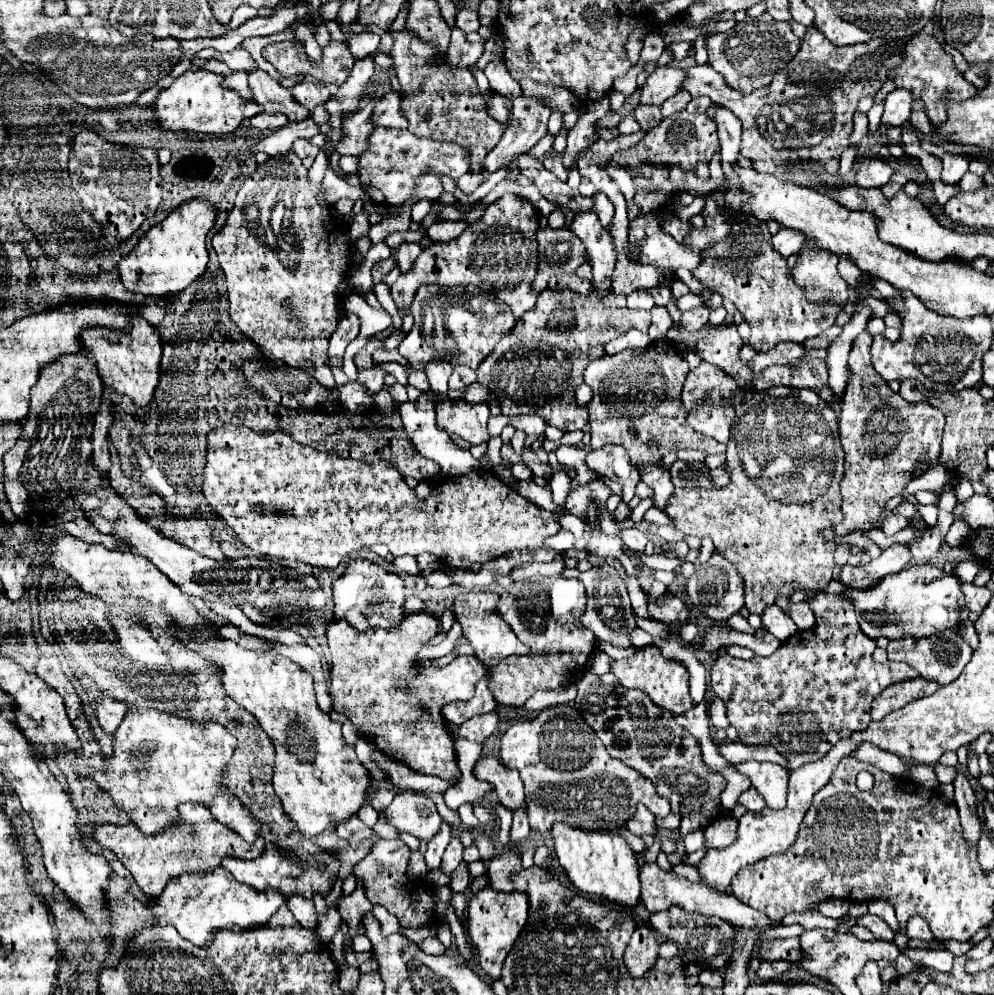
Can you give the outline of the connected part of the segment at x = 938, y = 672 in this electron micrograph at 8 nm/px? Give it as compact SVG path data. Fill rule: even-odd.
M946 628L940 632L934 632L928 638L916 638L916 636L900 636L896 640L888 642L888 658L896 660L896 662L906 662L910 664L914 670L918 670L918 674L922 678L934 680L942 686L950 684L952 680L956 680L960 676L960 672L964 670L964 666L970 662L972 658L972 648L970 644L960 636L960 628Z

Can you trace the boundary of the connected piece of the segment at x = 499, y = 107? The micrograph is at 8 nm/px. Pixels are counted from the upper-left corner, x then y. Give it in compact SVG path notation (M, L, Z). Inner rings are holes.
M490 88L490 100L488 100L488 104L486 104L486 110L488 110L488 114L494 118L494 120L498 120L500 124L508 124L510 122L510 98L508 96L502 96L502 94L498 94L496 90L492 90Z

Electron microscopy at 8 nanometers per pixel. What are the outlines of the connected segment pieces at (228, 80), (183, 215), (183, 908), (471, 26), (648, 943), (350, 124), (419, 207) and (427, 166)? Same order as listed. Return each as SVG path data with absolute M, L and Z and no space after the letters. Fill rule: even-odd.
M240 70L240 72L230 72L230 74L224 78L224 86L240 92L240 96L244 96L244 100L250 100L250 98L252 98L252 90L250 90L250 86L248 86L248 74L242 72L242 70Z
M190 200L190 202L182 204L178 210L170 212L162 222L152 226L146 234L142 234L140 242L116 266L126 290L130 290L134 294L144 294L144 296L168 296L168 294L182 292L186 286L190 286L206 270L206 264L208 264L206 236L208 236L210 228L214 226L216 214L218 214L218 210L212 206L206 206L202 200Z
M218 866L210 872L184 872L180 878L170 880L162 896L154 904L148 904L148 908L152 910L154 918L170 922L182 938L196 946L204 946L216 928L234 928L234 932L246 932L264 926L284 902L286 898L282 892L274 888L260 892L256 888L242 886L226 868Z
M460 10L456 16L456 26L462 28L464 32L476 32L480 28L480 20L478 20L478 12L472 10Z
M638 926L624 952L624 964L628 972L634 978L640 978L642 974L646 974L658 958L658 948L660 944L654 930L646 926Z
M368 108L346 114L342 120L344 138L338 142L336 150L340 154L360 156L360 152L364 152L364 140L368 140L368 132L372 132L372 128L374 128L374 124L370 120L372 120L372 110L368 110Z
M418 200L414 206L412 206L412 218L416 222L422 222L422 218L436 206L434 200Z
M377 127L369 137L369 148L366 154L358 158L358 178L360 186L366 194L382 206L404 204L410 198L412 182L420 174L446 174L450 178L460 178L470 172L470 160L464 148L448 142L434 142L426 138L418 138L407 129L385 129Z

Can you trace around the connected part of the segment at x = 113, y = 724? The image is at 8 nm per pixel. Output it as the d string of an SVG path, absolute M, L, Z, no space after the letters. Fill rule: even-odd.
M100 696L98 700L96 700L96 718L98 718L98 724L100 724L100 728L108 734L108 736L112 736L112 732L116 732L116 728L120 726L120 720L122 720L122 716L124 716L124 708L126 708L126 704L124 702L118 702L116 698L112 698L112 696Z

